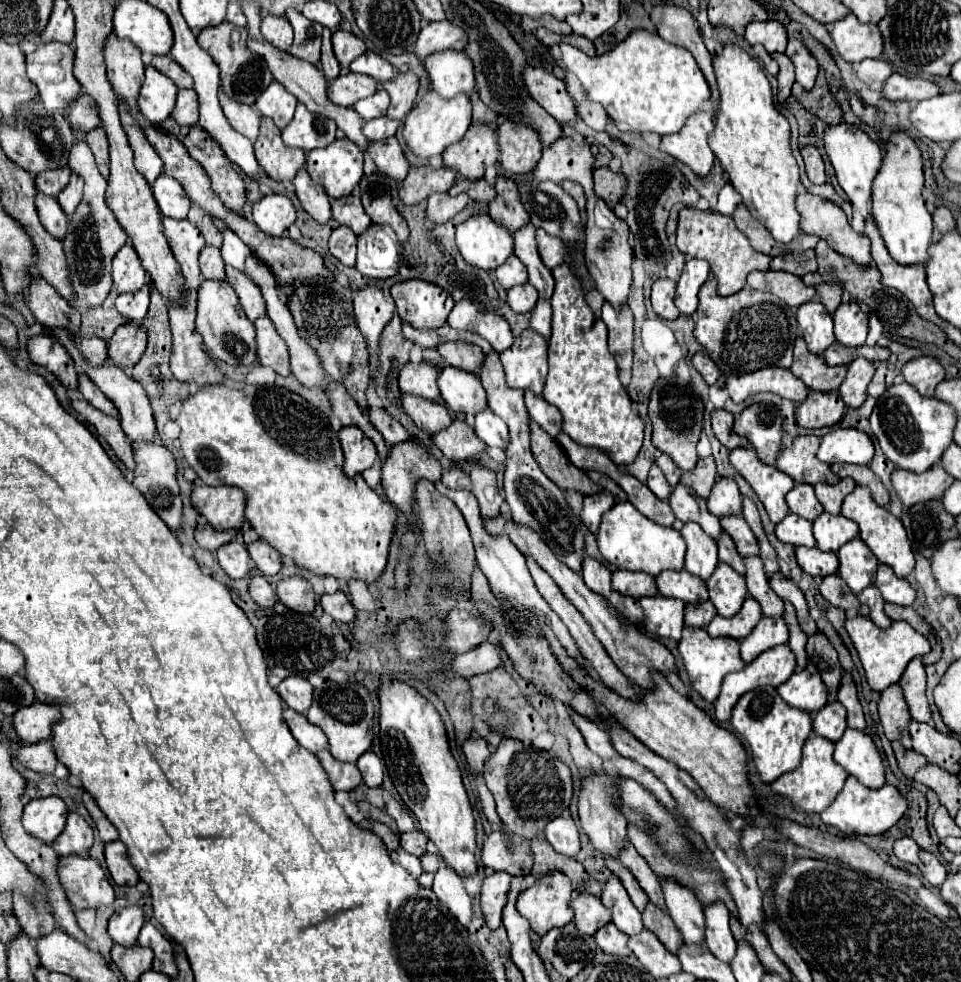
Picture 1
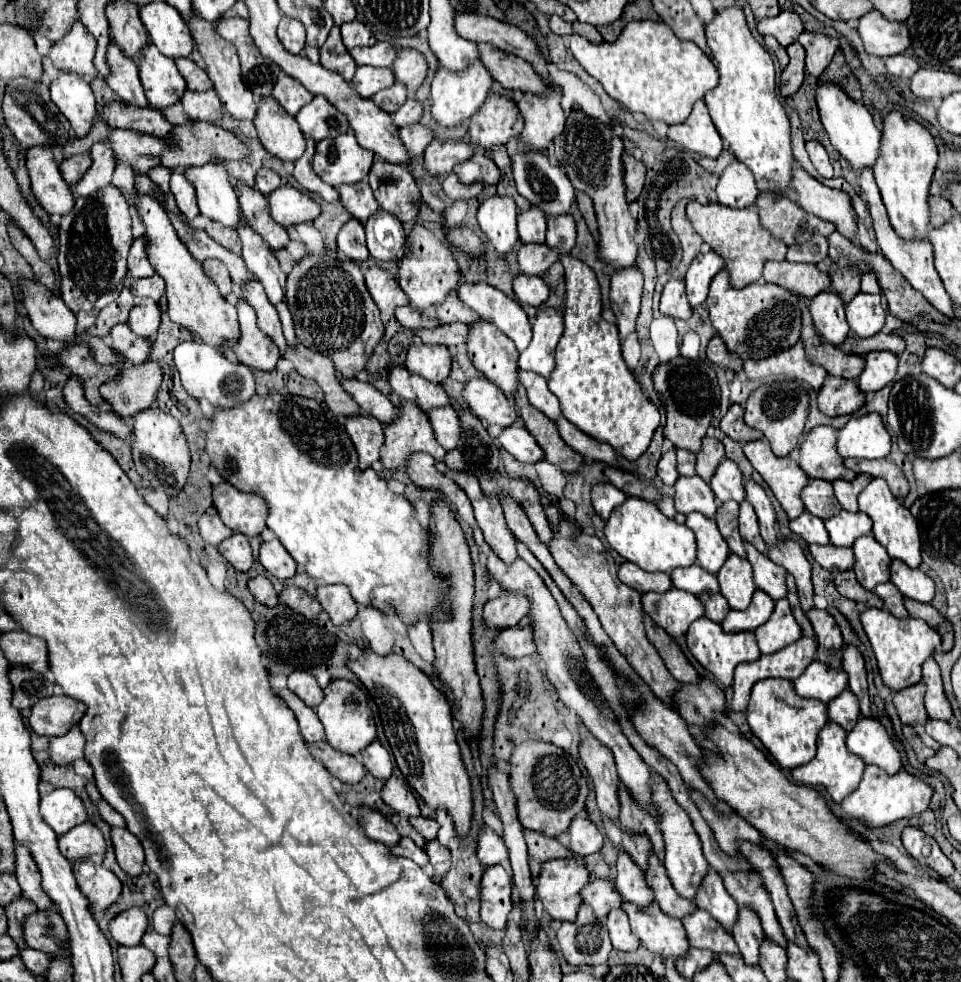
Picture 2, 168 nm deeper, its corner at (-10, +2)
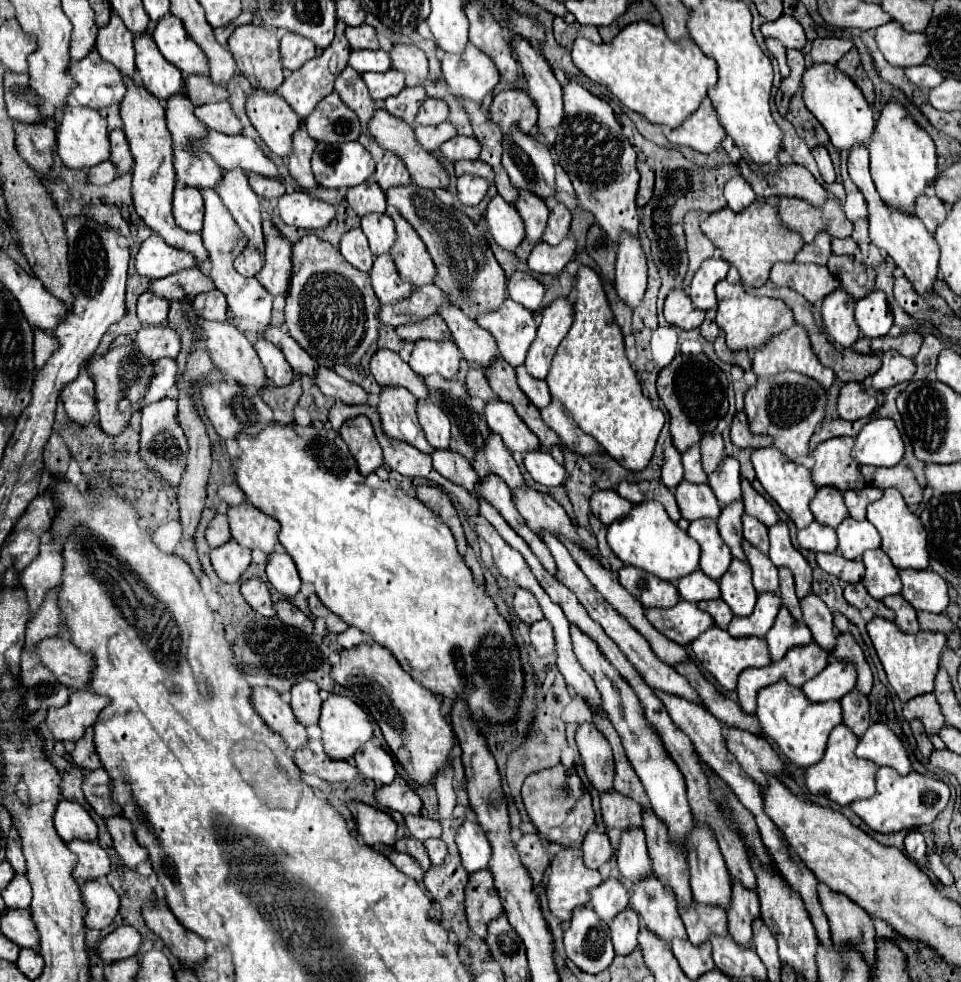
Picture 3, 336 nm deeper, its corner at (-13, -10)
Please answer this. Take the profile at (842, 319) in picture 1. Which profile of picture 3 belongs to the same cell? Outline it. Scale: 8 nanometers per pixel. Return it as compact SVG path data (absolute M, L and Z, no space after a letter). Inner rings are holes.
M874 290L866 298L858 300L854 316L864 338L880 338L888 334L892 326L892 312L888 310L886 294L880 290Z

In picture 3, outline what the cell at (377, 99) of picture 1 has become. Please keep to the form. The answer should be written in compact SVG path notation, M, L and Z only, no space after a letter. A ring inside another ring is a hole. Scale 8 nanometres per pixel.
M416 86L416 88L404 88L398 96L390 96L384 100L384 108L392 114L392 116L398 116L402 118L404 122L412 124L414 122L414 116L420 108L420 104L424 102L426 98L426 92L422 86Z

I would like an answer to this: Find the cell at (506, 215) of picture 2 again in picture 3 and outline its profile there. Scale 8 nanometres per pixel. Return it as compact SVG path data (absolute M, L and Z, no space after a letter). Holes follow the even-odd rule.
M494 196L486 210L488 230L494 236L496 244L504 250L514 252L524 240L524 224L518 210L504 202L502 196Z

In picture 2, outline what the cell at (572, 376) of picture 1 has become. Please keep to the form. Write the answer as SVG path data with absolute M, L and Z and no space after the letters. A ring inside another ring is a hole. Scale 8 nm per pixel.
M563 254L559 260L565 268L565 332L557 344L555 370L547 380L549 390L559 398L563 416L569 422L573 422L589 436L611 444L619 456L625 456L627 460L637 460L649 448L653 432L659 426L659 410L651 400L647 400L631 370L627 368L621 356L617 326L603 320L601 316L601 292L595 272L585 262L569 254Z

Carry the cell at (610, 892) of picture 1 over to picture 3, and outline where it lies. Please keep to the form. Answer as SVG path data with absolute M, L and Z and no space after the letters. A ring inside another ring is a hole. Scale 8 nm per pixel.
M630 828L628 832L622 832L620 848L616 854L616 864L618 870L624 878L624 882L636 884L650 876L652 872L652 862L648 858L646 842L644 842L644 832Z

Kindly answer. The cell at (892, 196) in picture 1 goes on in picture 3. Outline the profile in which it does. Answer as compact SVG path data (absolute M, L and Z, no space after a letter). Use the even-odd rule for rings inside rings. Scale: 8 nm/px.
M888 102L874 128L870 150L870 174L884 204L904 214L914 214L916 200L924 194L936 176L936 148L932 138L906 114L898 102Z

